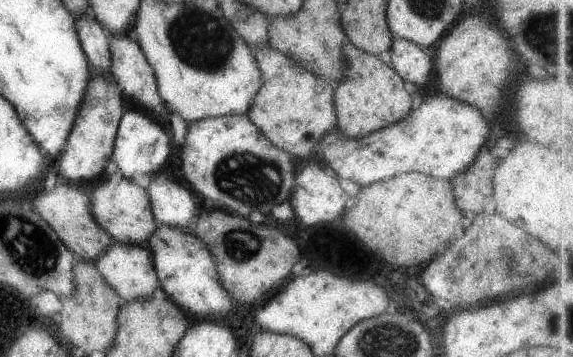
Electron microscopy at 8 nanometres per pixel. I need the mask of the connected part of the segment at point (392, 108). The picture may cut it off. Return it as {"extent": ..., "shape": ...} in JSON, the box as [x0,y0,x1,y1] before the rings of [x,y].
{"extent":[333,41,418,137],"shape":[[[349,41],[344,45],[344,55],[349,65],[342,81],[335,83],[333,95],[338,131],[344,137],[364,137],[376,129],[402,121],[402,118],[412,111],[418,99],[406,91],[405,81],[394,69],[382,62],[378,56],[358,49]]]}

